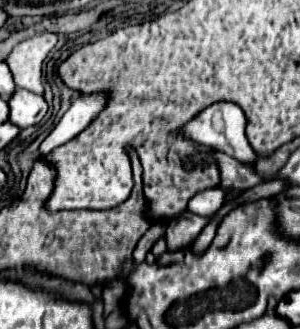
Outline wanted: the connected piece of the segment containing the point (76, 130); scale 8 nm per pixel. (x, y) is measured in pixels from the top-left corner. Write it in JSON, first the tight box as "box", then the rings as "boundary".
{"box":[40,92,107,154],"boundary":[[[103,92],[80,94],[78,98],[74,98],[70,110],[40,144],[40,154],[48,154],[56,146],[62,146],[74,136],[78,136],[96,118],[96,114],[104,109],[106,102],[107,94]]]}

